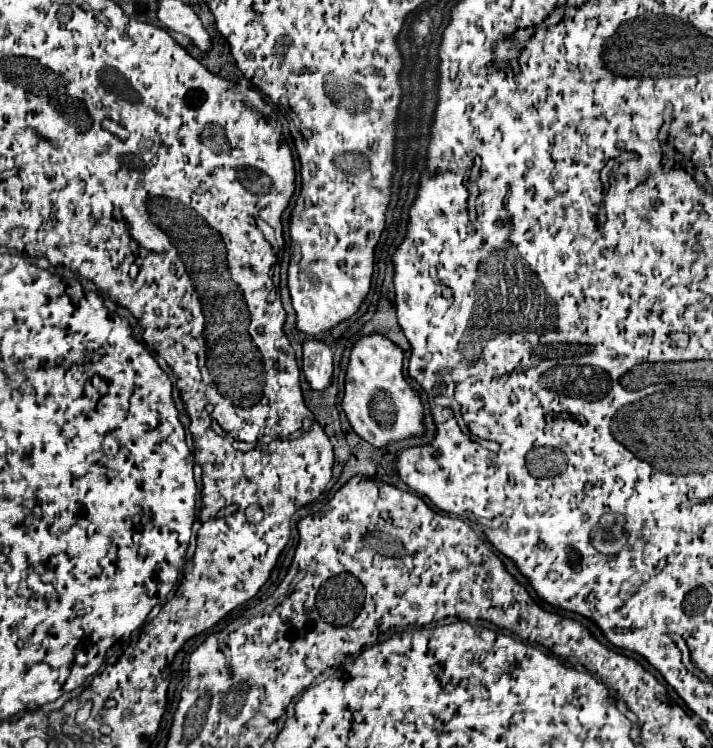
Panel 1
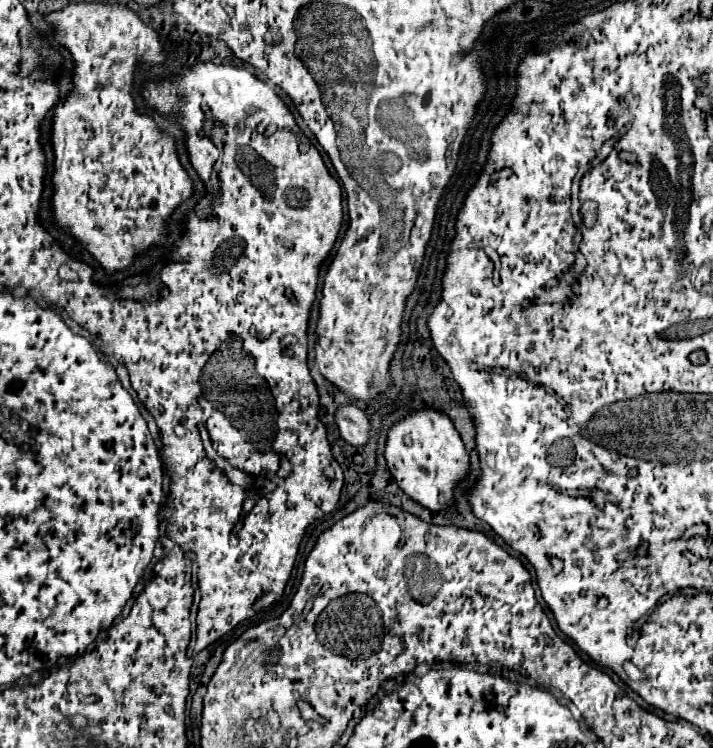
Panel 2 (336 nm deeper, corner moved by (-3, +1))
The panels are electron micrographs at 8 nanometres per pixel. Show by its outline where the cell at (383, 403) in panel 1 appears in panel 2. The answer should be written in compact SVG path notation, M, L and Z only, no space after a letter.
M434 409L416 411L388 431L386 463L398 487L416 503L430 511L454 507L454 495L468 473L470 457L452 421Z

